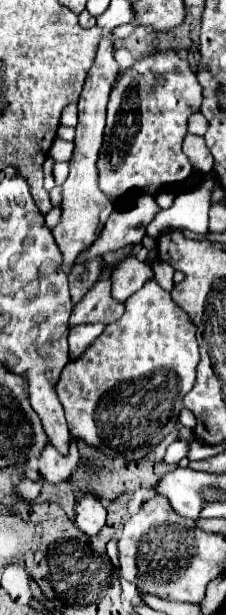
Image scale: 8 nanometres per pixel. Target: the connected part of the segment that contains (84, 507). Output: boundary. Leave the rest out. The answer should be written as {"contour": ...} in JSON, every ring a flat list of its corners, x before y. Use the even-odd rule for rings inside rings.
{"contour":[[88,491,86,497,82,497,76,513,78,513,76,523,88,537,98,535,100,529,104,527,104,523,106,523,106,509,100,503,100,499,96,499,94,491]]}

